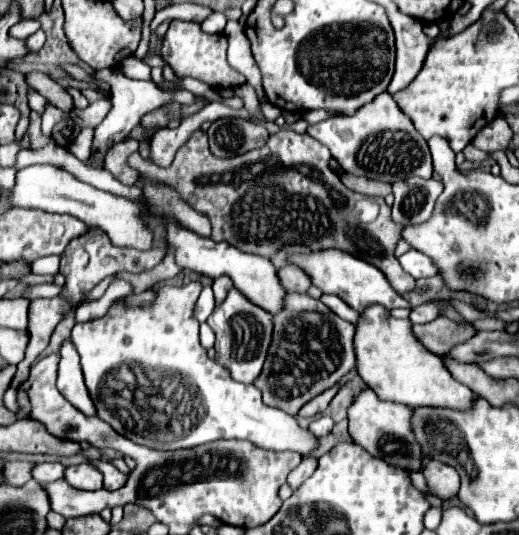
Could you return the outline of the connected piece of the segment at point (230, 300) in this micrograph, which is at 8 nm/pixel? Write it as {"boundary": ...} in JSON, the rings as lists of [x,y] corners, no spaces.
{"boundary":[[[231,288],[227,298],[221,304],[217,304],[213,314],[207,318],[207,324],[217,336],[215,360],[231,372],[233,380],[243,384],[255,382],[257,376],[261,374],[265,356],[269,352],[269,344],[273,338],[273,316],[263,308],[259,308],[257,304],[253,304],[241,292],[237,292],[237,288]]]}

